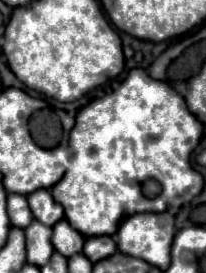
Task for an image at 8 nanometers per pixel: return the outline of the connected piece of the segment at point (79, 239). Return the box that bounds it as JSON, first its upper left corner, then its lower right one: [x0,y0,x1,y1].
[53,218,85,256]

